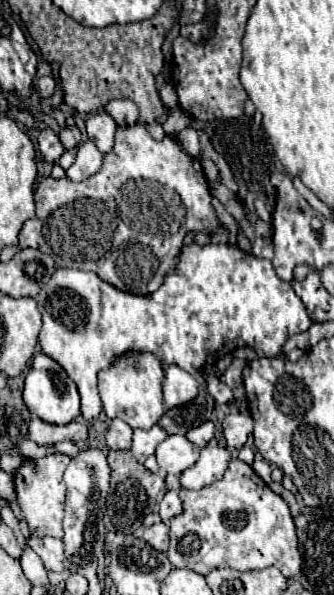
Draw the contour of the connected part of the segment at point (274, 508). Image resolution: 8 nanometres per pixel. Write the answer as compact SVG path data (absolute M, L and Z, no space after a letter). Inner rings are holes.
M234 457L224 477L204 489L180 489L180 499L184 511L170 519L168 559L174 567L186 567L200 575L218 567L250 571L270 565L278 567L286 579L300 573L302 557L290 509L244 461Z

